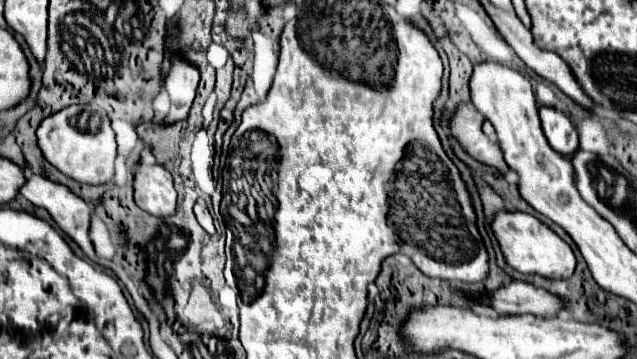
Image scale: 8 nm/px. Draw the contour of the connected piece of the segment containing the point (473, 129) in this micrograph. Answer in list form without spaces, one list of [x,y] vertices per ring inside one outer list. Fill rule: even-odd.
[[[460,103],[456,111],[448,117],[450,135],[460,143],[460,147],[482,165],[488,165],[500,177],[506,177],[510,167],[504,161],[498,141],[488,139],[482,133],[484,115],[476,111],[472,103]]]

